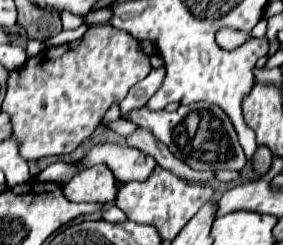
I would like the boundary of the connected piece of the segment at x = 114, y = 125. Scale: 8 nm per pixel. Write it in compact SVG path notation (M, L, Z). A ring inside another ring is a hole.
M120 118L115 121L106 123L102 119L101 125L114 132L118 132L118 134L122 134L122 136L130 136L130 134L134 134L134 130L138 130L138 126L136 126L134 122L129 122Z

